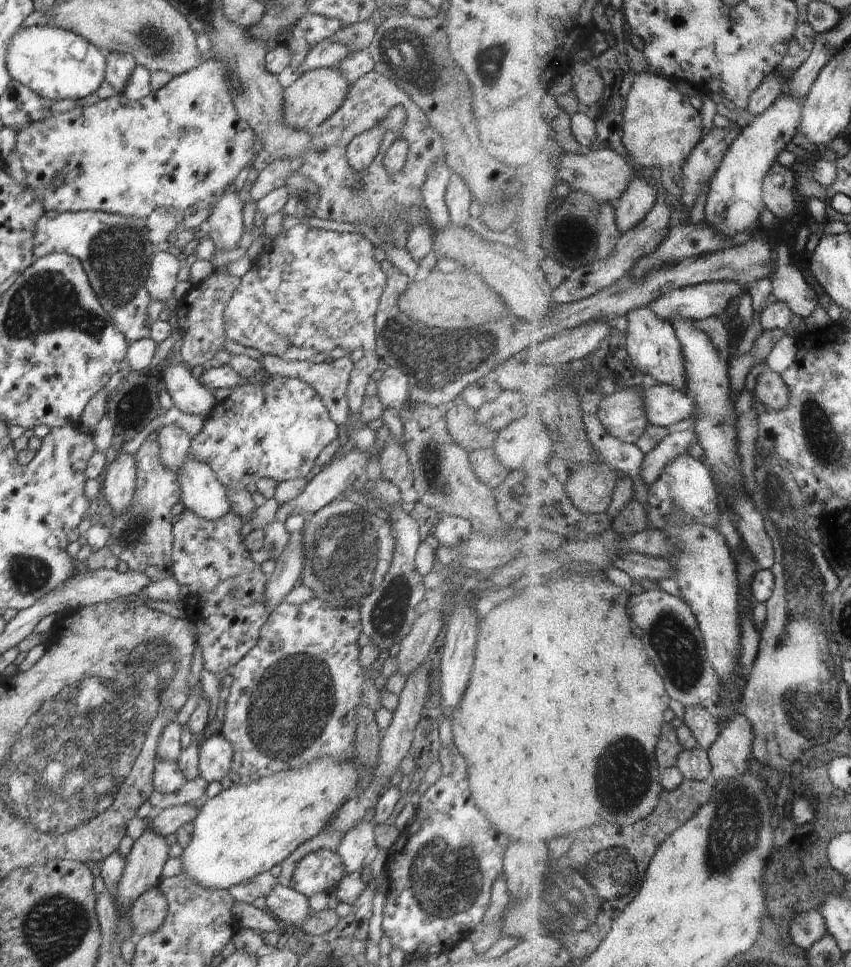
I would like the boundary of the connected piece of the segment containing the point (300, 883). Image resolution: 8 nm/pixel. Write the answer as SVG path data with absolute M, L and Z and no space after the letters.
M318 849L298 862L289 886L307 898L316 893L333 894L346 874L336 851Z

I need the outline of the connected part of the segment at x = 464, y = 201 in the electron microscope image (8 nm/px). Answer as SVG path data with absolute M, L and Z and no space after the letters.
M453 172L444 195L444 202L449 210L452 223L470 229L467 220L472 217L469 210L473 200L471 190L467 187L462 176Z

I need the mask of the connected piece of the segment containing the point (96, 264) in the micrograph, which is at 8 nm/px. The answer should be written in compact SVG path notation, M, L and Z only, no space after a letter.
M98 211L63 212L54 219L42 215L33 230L35 258L50 253L66 253L78 258L98 302L129 342L151 338L146 309L152 300L145 282L155 248L150 242L145 221Z

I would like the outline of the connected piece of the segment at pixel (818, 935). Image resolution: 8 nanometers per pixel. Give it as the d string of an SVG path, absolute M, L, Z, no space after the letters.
M814 909L800 914L792 926L793 940L795 943L809 951L814 944L822 940L829 933L826 917L822 910Z

